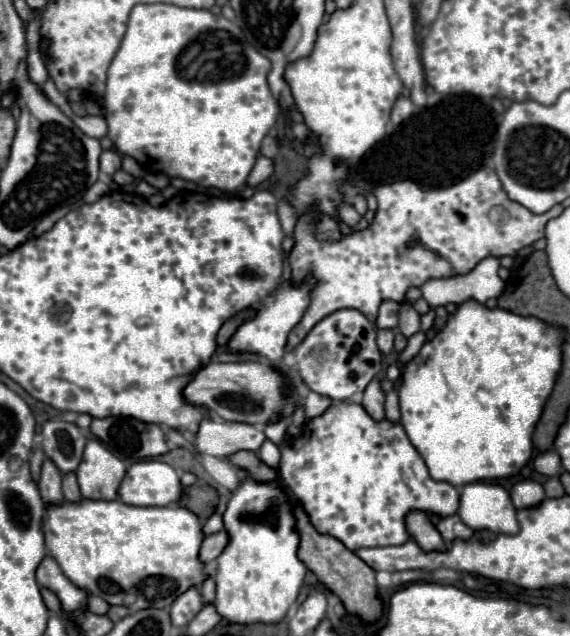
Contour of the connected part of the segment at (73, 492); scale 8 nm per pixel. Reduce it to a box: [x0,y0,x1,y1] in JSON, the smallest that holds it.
[62,473,82,503]

